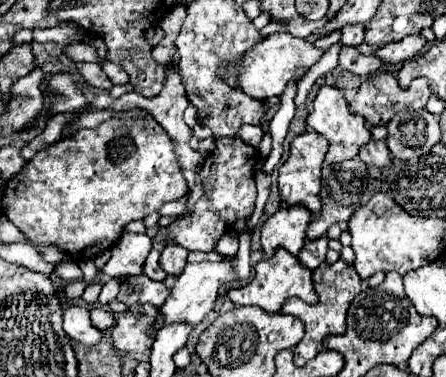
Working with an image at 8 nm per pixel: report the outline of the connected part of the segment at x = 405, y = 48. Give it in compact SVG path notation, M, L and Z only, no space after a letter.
M407 36L399 42L391 42L383 48L379 48L373 56L379 58L383 64L393 64L393 62L405 62L415 58L417 52L421 52L427 46L427 42L421 36Z

